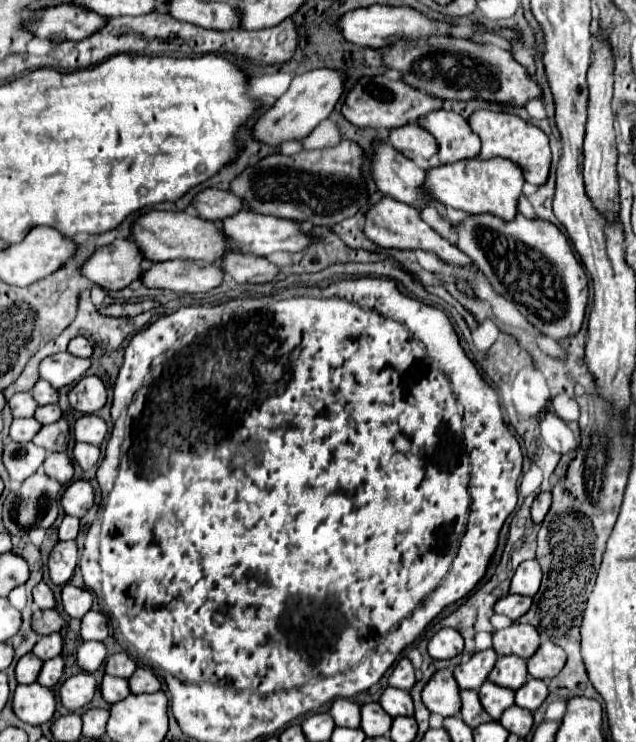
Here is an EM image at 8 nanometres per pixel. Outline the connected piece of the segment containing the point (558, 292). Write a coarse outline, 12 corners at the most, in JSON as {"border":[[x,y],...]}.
{"border":[[480,214],[458,248],[556,340],[580,332],[588,276],[554,224]]}

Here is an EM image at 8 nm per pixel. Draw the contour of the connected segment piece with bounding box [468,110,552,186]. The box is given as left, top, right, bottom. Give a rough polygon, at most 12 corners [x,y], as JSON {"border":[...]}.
{"border":[[478,110],[480,158],[508,158],[528,184],[550,174],[548,136],[514,114]]}

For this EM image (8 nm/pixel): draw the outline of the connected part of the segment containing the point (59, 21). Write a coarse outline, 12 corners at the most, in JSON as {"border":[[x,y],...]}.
{"border":[[84,6],[40,10],[26,24],[38,38],[78,42],[102,30],[108,18]]}

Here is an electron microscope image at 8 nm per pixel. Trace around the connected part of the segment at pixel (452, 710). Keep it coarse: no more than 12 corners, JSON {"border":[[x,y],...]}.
{"border":[[450,668],[438,670],[422,690],[426,708],[456,716],[460,686]]}

